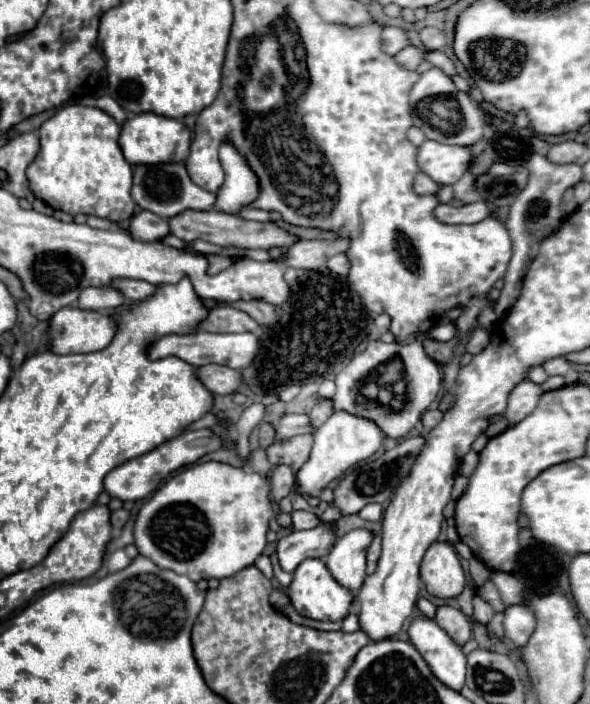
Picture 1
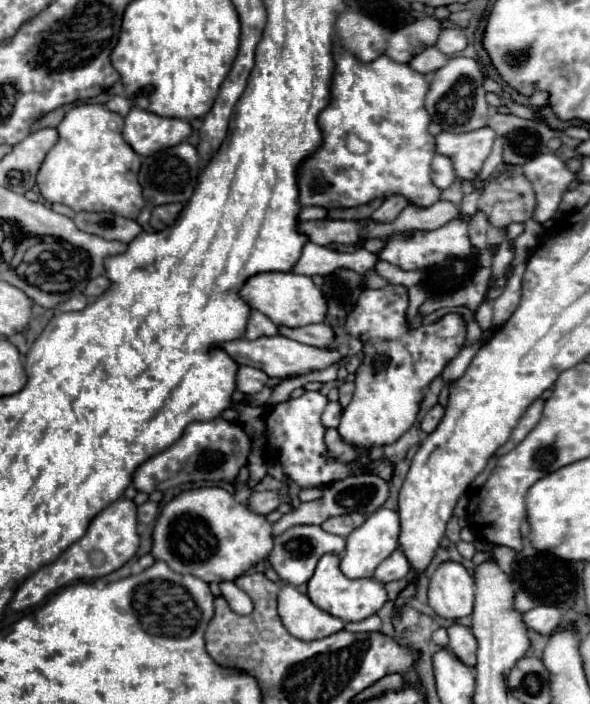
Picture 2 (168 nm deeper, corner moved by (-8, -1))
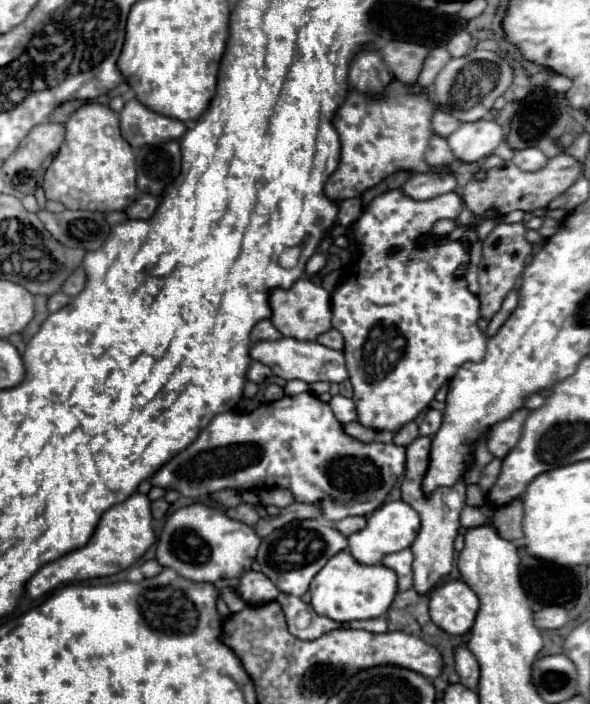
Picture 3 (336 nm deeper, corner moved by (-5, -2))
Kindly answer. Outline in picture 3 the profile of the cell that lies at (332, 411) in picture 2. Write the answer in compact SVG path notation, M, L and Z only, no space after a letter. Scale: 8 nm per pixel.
M333 397L331 399L331 409L335 413L335 417L341 421L341 423L349 423L349 421L355 421L357 419L357 411L355 411L355 403L353 399L347 399L347 397Z

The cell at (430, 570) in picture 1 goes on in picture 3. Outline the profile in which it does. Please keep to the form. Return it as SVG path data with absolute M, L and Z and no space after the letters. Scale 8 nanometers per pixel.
M459 579L433 589L429 599L431 619L449 635L465 635L475 623L479 611L477 595Z

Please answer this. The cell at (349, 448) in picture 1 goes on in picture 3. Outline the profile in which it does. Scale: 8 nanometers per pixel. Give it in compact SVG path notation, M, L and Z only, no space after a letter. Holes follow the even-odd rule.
M391 189L391 191L385 191L381 195L377 195L365 209L363 213L359 215L357 221L353 221L348 226L336 226L332 229L332 235L338 237L343 235L346 229L351 229L353 233L353 239L355 239L355 259L347 265L345 273L343 273L343 283L331 293L331 303L333 303L333 327L345 337L345 359L347 359L347 369L349 369L349 379L353 383L353 389L355 389L355 395L353 395L353 401L357 405L357 413L359 413L359 421L365 425L365 427L373 427L377 431L399 431L405 423L413 421L435 397L435 393L455 375L455 371L467 363L467 361L481 361L483 355L485 355L485 343L487 343L487 337L483 331L479 331L477 327L477 321L479 321L479 297L473 295L469 289L467 289L467 281L465 277L457 277L457 269L459 265L463 263L469 263L469 251L463 247L461 241L451 241L447 239L447 235L433 235L431 229L433 229L433 223L439 221L439 219L455 219L463 209L463 199L457 195L457 193L445 193L445 195L437 195L433 199L427 199L427 201L415 201L415 199L409 199L409 195L405 195L401 189ZM417 237L425 237L425 245L419 247L417 245Z

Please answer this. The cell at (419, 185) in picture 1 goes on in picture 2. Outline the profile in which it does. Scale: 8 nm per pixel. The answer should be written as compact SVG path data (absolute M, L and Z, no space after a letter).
M436 154L434 160L432 160L432 182L434 182L440 190L444 190L444 188L448 188L454 180L456 180L456 174L454 174L452 162L450 162L446 156Z

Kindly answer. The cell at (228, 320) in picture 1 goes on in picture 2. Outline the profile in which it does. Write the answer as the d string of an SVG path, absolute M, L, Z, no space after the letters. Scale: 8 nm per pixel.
M252 310L250 312L250 318L248 318L248 326L246 326L246 338L248 340L254 340L258 336L274 336L278 334L278 326L272 324L272 320L268 316L264 316L262 312L258 310Z

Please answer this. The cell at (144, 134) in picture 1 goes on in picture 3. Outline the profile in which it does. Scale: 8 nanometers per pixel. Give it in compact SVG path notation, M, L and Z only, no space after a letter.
M137 99L125 103L123 111L119 113L119 119L121 119L121 135L131 147L159 145L171 139L181 139L181 135L187 131L183 121L159 115L147 109Z

